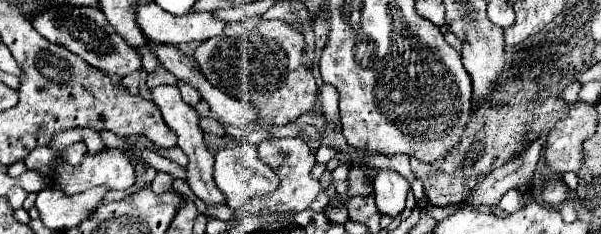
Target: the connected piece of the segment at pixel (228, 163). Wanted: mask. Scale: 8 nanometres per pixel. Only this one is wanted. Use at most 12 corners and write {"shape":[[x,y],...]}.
{"shape":[[241,144],[215,154],[215,184],[241,208],[279,176]]}

